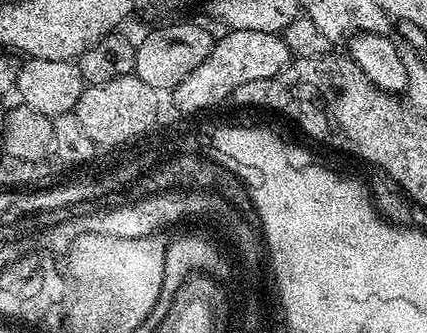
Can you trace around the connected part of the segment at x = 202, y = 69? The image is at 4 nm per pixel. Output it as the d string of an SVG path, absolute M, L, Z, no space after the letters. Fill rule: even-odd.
M252 29L228 30L225 34L227 35L220 34L216 38L215 48L211 50L209 57L205 57L205 61L201 61L201 65L197 65L197 69L193 69L193 73L189 73L189 77L185 77L185 81L189 81L189 87L203 87L205 103L210 106L211 101L219 103L219 97L221 95L225 97L225 93L229 93L229 89L233 89L233 85L237 89L237 83L246 85L249 81L261 81L281 73L293 58L291 51L285 45L282 34L254 32Z

